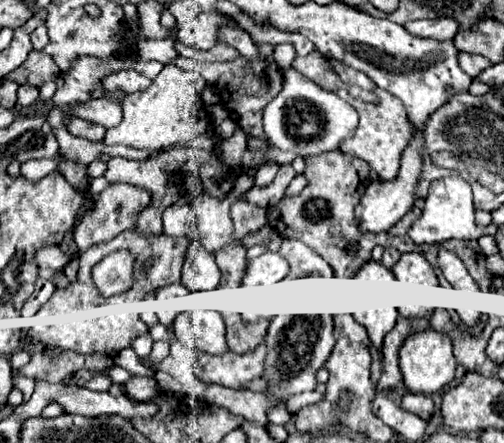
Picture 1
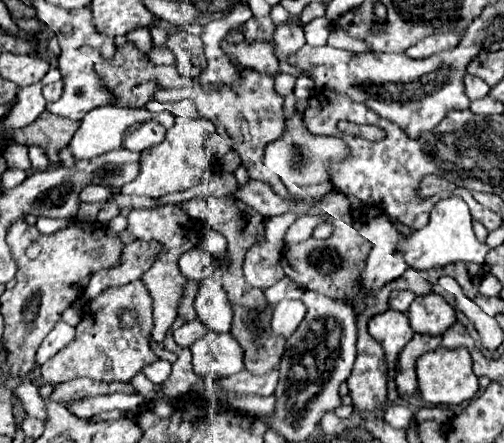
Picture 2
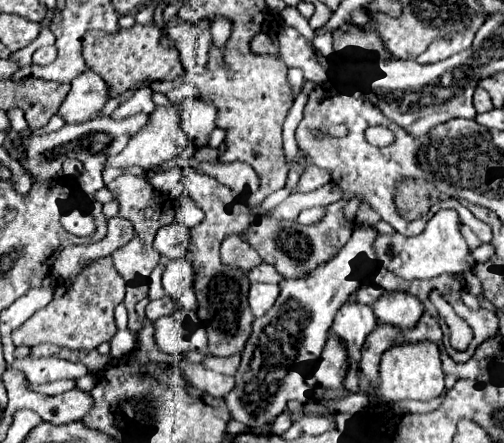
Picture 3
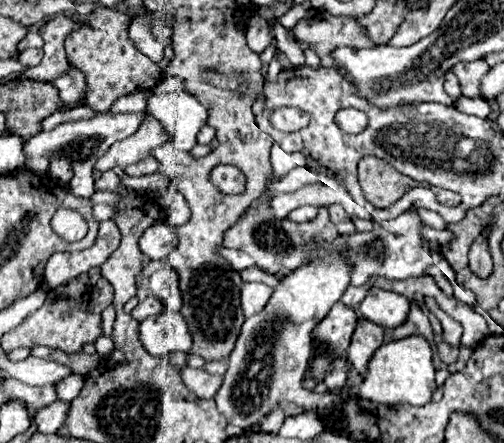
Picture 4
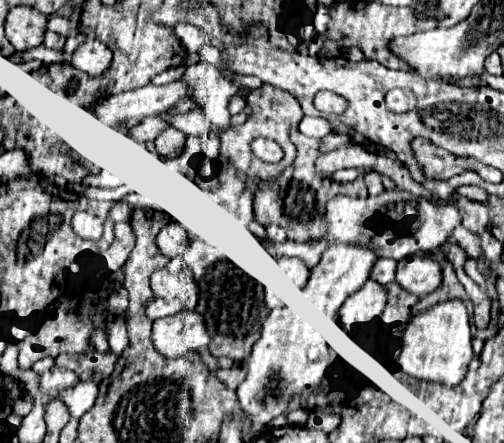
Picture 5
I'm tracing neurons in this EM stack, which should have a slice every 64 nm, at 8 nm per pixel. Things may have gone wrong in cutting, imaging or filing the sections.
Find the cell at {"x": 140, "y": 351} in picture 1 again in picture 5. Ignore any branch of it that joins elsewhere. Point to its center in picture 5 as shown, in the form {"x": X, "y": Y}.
{"x": 118, "y": 339}

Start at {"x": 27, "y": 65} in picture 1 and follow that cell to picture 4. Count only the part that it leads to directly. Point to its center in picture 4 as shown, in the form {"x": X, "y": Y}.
{"x": 25, "y": 102}

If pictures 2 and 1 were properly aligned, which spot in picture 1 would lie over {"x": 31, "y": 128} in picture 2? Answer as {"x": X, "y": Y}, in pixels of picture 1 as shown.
{"x": 19, "y": 70}

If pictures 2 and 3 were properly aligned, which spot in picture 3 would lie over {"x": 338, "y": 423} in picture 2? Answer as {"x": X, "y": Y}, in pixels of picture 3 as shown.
{"x": 299, "y": 409}

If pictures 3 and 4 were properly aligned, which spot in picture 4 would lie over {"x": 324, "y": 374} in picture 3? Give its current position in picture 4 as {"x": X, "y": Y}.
{"x": 313, "y": 374}

